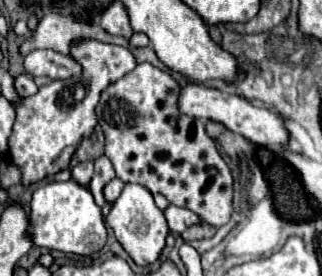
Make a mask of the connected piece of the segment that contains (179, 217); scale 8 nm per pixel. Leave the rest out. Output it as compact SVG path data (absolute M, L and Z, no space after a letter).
M169 204L163 214L165 214L165 220L167 220L167 224L169 224L169 230L171 230L171 232L177 232L177 234L181 234L187 226L193 226L193 224L199 224L199 222L201 222L199 216L193 214L191 210L187 210L187 208L177 208L177 206L173 206L173 204Z

